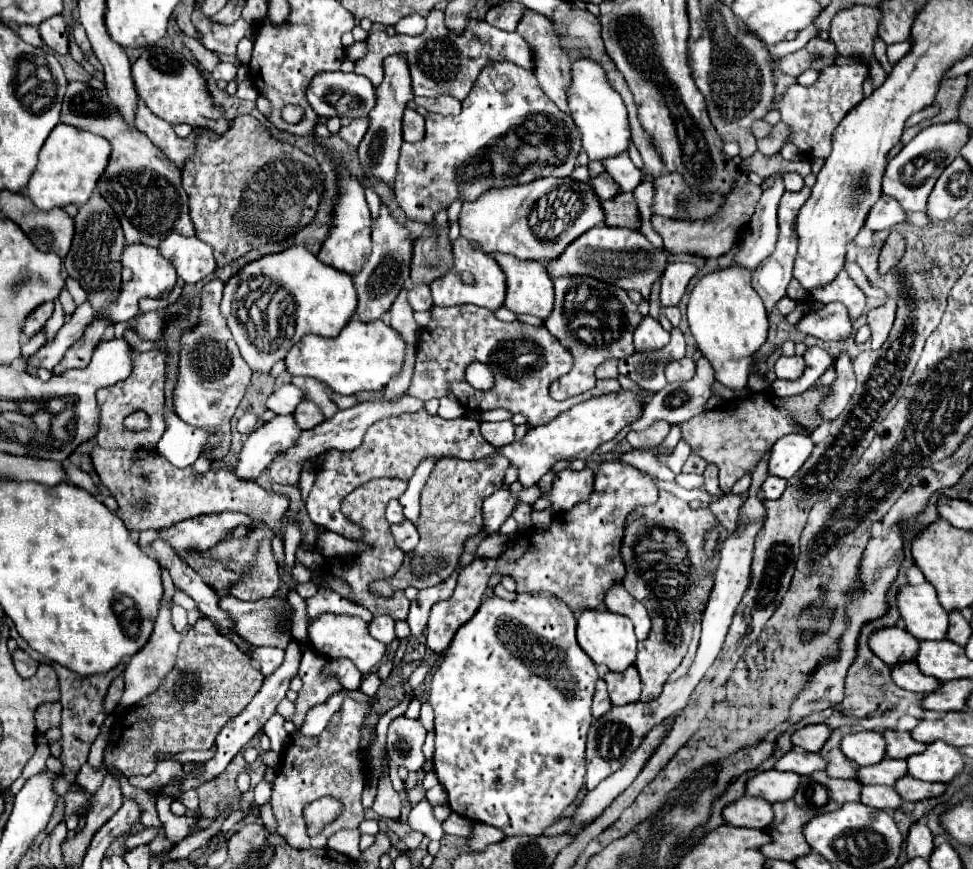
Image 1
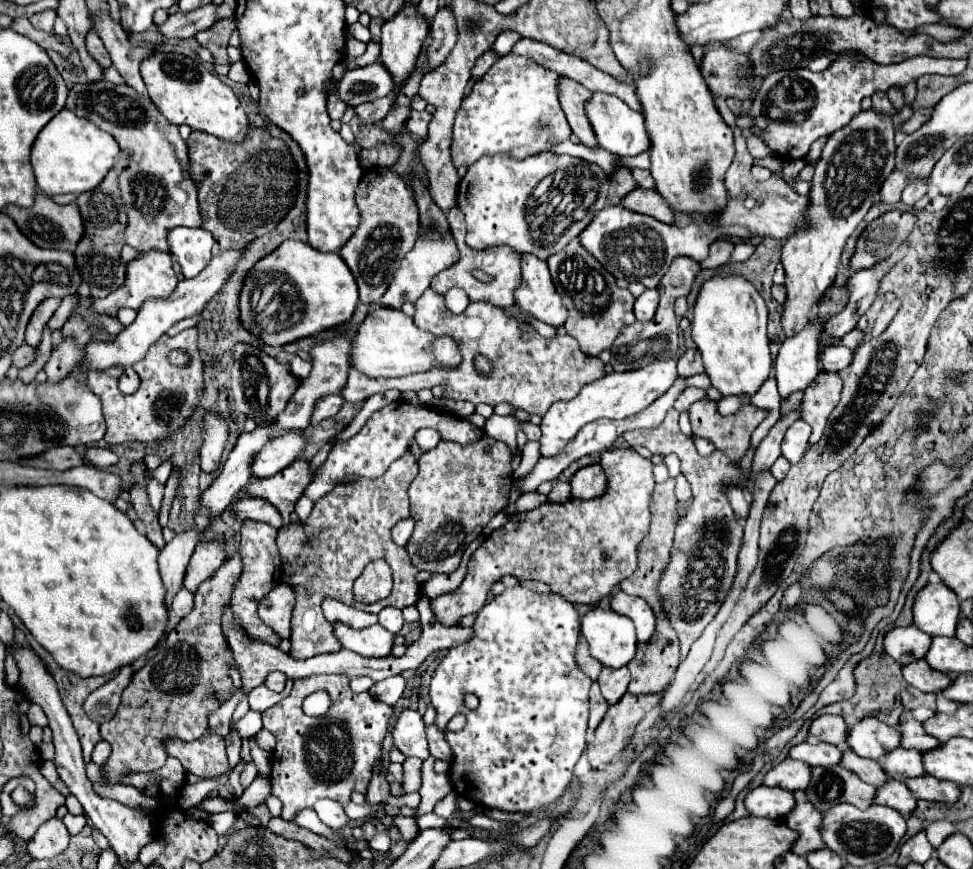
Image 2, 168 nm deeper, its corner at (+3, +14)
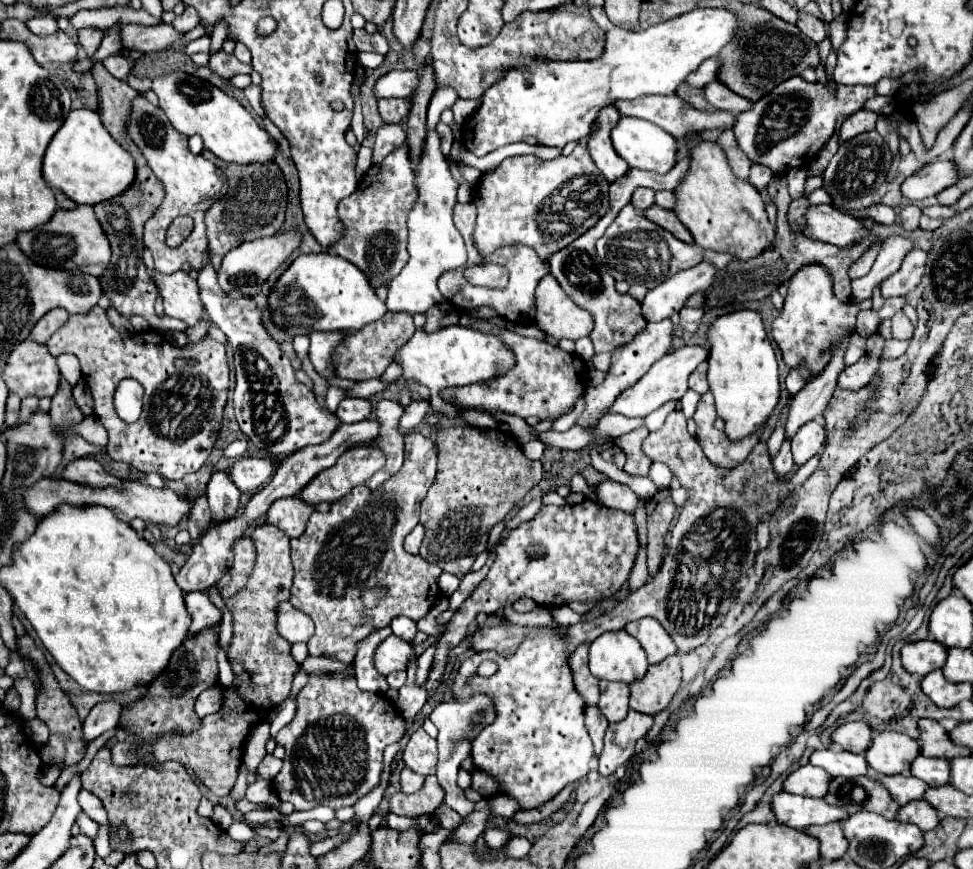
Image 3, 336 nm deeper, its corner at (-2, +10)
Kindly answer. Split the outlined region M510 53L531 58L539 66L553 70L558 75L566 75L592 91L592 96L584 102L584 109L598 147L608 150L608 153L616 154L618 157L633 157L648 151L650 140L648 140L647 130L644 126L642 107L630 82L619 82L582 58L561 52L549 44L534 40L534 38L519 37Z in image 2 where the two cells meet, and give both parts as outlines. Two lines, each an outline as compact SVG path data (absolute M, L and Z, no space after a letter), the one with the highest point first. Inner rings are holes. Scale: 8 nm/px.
M519 37L516 44L512 46L510 53L531 58L531 60L535 61L539 66L544 66L549 70L553 70L558 75L566 75L573 79L573 81L579 82L582 86L586 86L590 91L602 91L607 94L615 95L623 102L626 102L633 110L642 111L639 99L637 99L634 87L632 87L630 82L619 82L609 74L602 72L582 58L576 57L572 54L566 54L565 52L557 50L557 48L552 48L549 44L538 42L538 40L534 40L534 38L527 37Z
M592 91L592 96L584 102L584 109L598 147L618 157L633 157L648 151L650 140L644 126L645 119L642 111L633 110L617 96L602 91Z

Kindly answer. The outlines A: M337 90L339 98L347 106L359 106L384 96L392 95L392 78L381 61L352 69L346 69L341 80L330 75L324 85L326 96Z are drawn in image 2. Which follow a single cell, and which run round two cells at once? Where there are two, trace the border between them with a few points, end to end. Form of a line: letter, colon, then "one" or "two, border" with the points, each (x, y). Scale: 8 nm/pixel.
A: one

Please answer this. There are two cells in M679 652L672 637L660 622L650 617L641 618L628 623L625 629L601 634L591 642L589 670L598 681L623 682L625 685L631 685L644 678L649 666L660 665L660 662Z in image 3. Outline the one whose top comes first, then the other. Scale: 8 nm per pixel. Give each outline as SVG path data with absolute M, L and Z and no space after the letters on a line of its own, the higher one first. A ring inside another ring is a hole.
M654 618L632 621L626 625L625 630L640 642L651 665L660 665L666 658L680 652L670 634Z
M625 629L601 634L589 645L589 670L598 681L623 682L625 685L631 685L644 678L649 666L651 664L644 648Z

